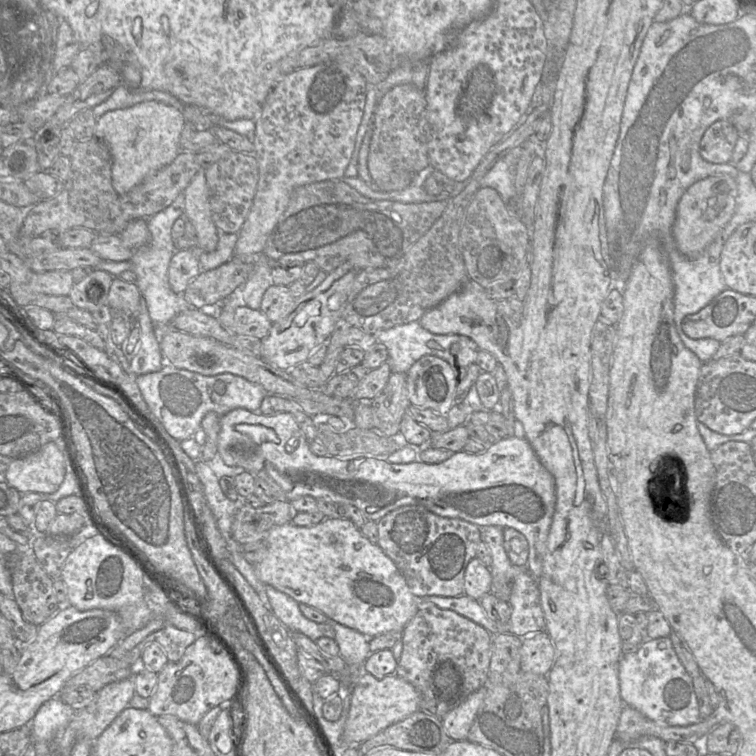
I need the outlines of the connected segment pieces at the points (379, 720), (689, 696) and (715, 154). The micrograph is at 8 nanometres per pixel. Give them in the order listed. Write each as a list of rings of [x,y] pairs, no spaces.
[[[362,672],[350,691],[350,709],[343,730],[344,743],[359,745],[418,710],[420,710],[419,692],[408,681],[396,674],[378,679]]]
[[[669,637],[646,639],[637,652],[622,654],[618,680],[623,702],[650,720],[666,726],[689,726],[702,720],[693,678],[678,659]]]
[[[718,120],[705,131],[699,145],[700,155],[710,163],[728,163],[739,136],[729,120]]]

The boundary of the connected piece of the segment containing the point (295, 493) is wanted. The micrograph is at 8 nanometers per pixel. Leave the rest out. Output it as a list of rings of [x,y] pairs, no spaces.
[[[238,408],[221,417],[220,427],[217,443],[218,457],[231,468],[243,469],[255,478],[265,480],[286,496],[286,501],[292,501],[301,496],[311,496],[315,499],[324,498],[337,504],[350,504],[358,508],[367,521],[378,521],[402,506],[417,505],[436,515],[459,518],[479,527],[514,528],[522,533],[528,542],[529,553],[525,567],[534,578],[539,579],[541,576],[556,506],[555,478],[541,463],[524,436],[504,437],[490,445],[486,451],[478,454],[454,452],[449,459],[437,464],[421,461],[391,464],[372,458],[353,460],[352,456],[339,458],[316,456],[311,452],[309,441],[290,413],[264,416],[261,413]]]

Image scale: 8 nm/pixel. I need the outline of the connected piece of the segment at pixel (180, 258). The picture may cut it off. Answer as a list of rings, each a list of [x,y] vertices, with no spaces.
[[[198,248],[177,250],[172,255],[168,268],[169,285],[173,292],[183,294],[189,282],[201,271]]]

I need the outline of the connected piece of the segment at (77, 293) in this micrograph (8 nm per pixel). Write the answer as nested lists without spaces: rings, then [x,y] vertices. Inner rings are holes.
[[[94,270],[80,282],[74,283],[68,296],[74,307],[94,312],[107,305],[108,293],[114,277],[103,270]]]

